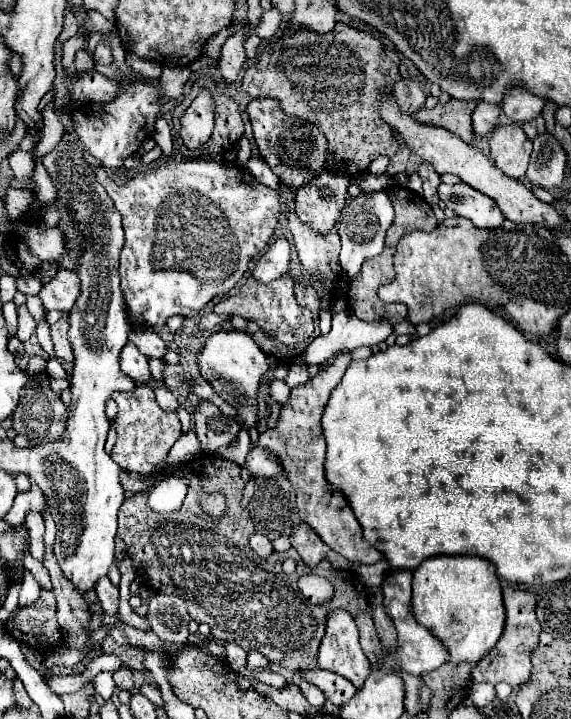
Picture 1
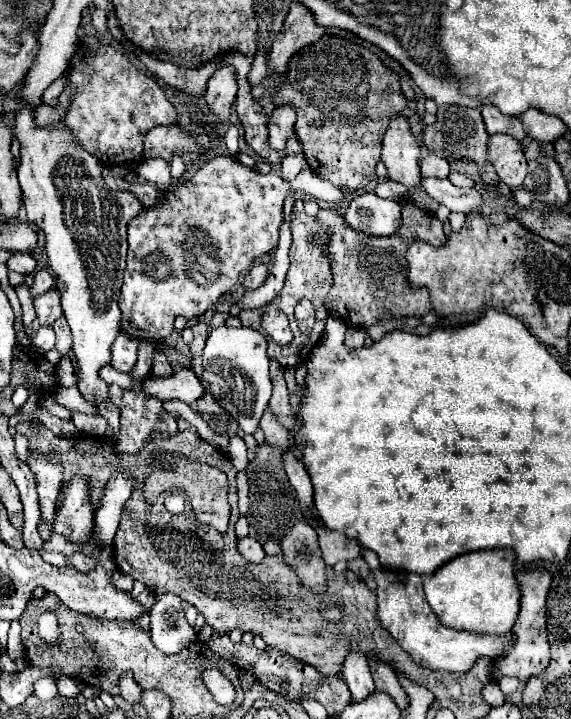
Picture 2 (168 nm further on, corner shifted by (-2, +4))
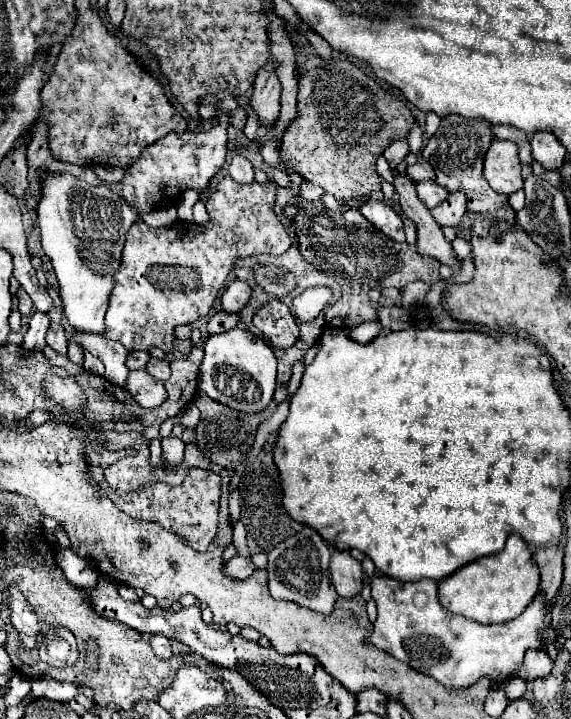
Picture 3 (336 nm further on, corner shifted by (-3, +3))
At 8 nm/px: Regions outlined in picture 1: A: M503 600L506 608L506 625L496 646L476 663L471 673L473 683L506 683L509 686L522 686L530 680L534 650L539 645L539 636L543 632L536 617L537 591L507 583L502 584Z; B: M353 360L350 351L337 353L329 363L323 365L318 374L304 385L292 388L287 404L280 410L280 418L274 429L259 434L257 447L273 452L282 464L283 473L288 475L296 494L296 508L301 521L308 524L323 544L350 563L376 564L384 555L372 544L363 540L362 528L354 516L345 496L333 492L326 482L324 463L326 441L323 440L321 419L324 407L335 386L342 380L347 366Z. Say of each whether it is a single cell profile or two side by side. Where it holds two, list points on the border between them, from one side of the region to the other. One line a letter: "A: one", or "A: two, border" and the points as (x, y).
A: one
B: one

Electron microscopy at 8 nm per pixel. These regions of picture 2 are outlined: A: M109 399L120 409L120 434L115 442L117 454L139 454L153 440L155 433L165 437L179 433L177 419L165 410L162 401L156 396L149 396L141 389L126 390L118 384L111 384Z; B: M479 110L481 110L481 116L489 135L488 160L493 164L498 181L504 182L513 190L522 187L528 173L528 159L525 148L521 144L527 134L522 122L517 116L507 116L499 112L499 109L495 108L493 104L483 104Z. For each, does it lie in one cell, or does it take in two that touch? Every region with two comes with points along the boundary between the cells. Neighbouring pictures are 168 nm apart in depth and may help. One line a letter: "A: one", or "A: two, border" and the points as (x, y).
A: one
B: two, border (489, 135), (497, 132), (507, 133), (520, 143)

